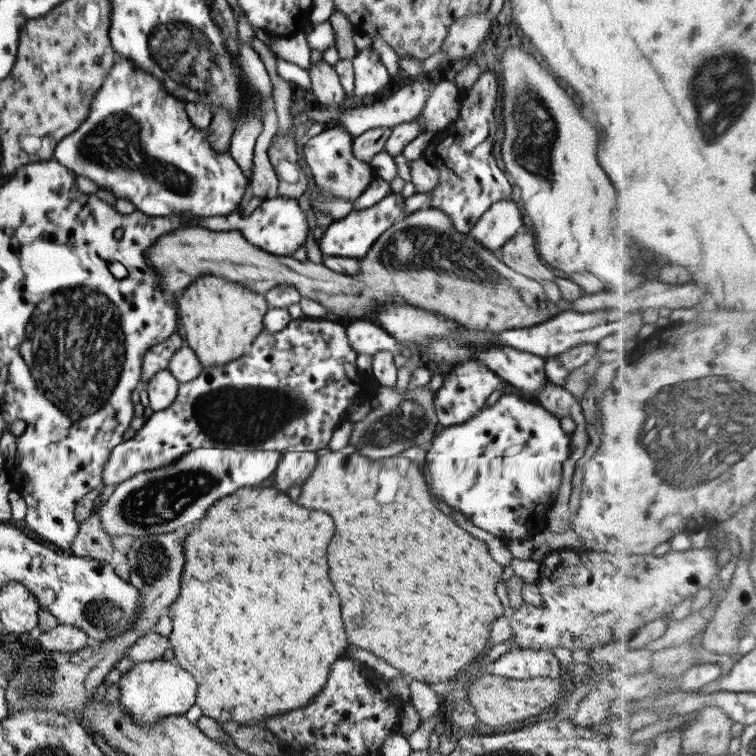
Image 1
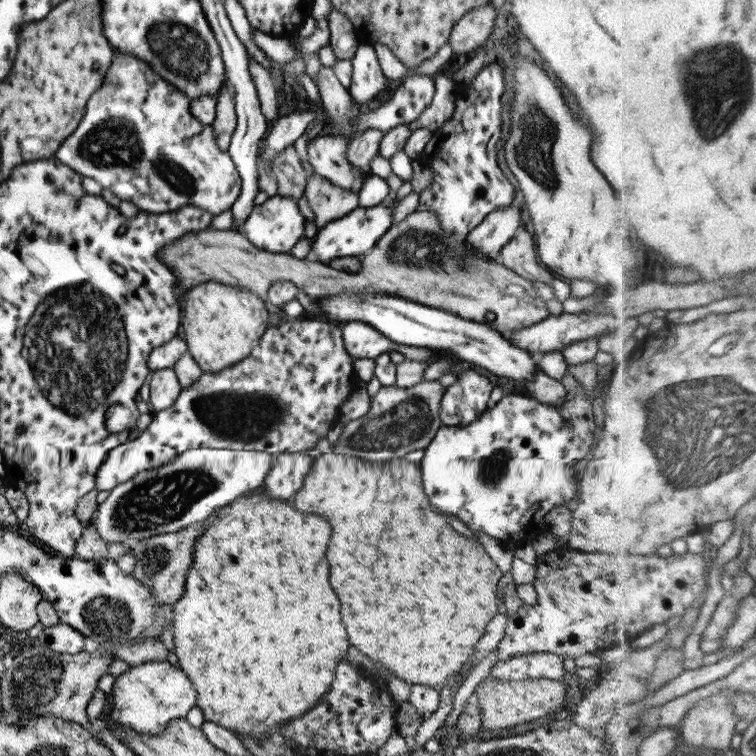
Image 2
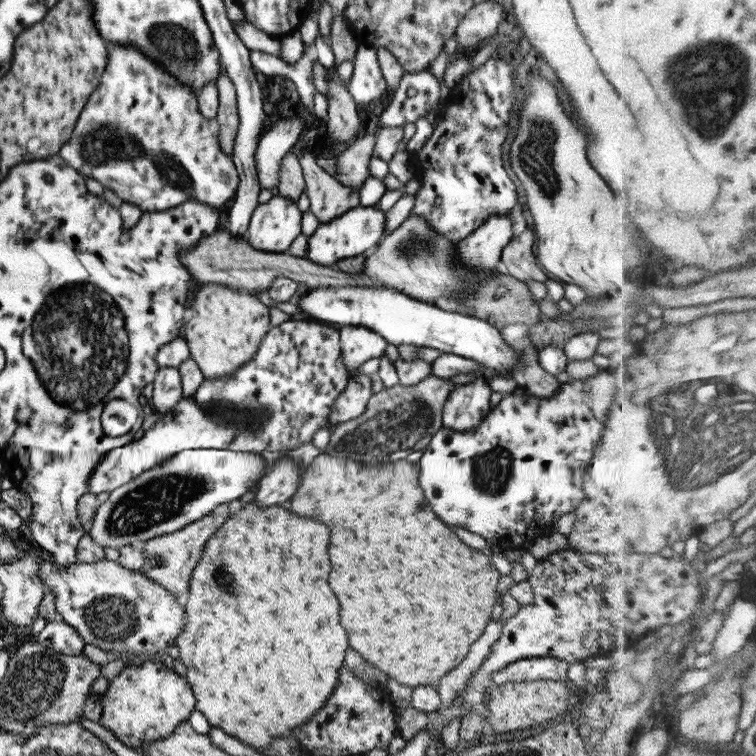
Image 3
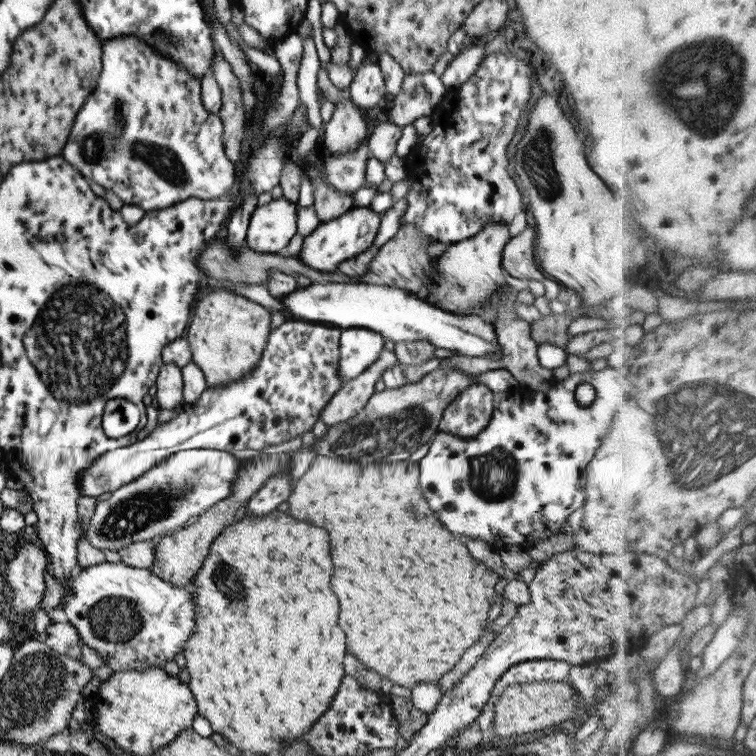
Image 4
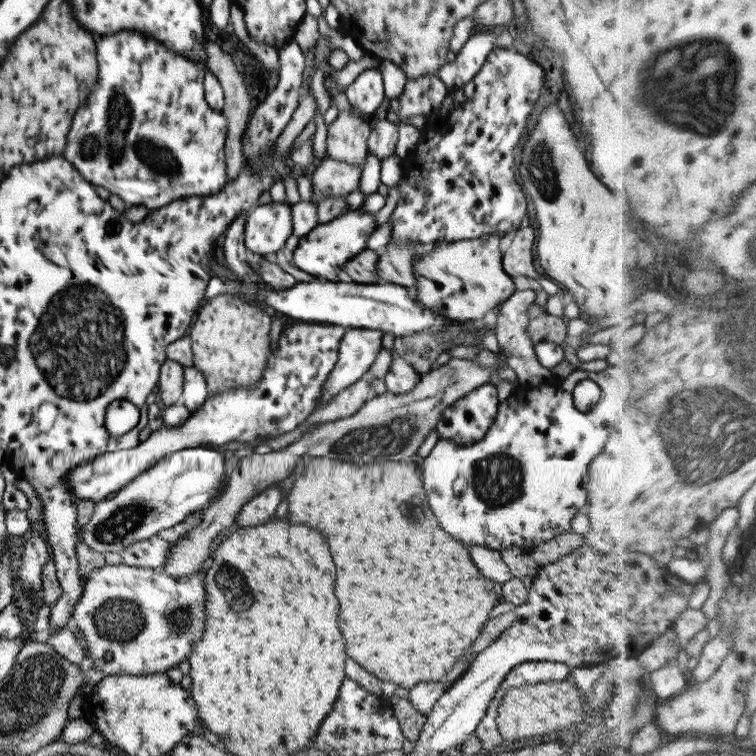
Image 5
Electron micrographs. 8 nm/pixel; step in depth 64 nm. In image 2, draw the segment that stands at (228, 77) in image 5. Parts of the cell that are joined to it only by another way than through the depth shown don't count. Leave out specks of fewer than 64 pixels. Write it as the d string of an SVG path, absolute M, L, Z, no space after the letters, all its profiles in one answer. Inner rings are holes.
M223 83L216 94L214 120L210 125L213 128L215 144L220 148L221 152L228 150L231 135L233 135L236 128L233 98L232 90Z

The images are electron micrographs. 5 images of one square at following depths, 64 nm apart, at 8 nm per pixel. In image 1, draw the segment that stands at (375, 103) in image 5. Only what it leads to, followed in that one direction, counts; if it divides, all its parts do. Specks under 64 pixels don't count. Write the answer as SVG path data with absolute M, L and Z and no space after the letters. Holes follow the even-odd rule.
M370 46L359 49L352 62L353 68L353 103L370 101L377 91L391 79L389 72L379 60L379 54Z

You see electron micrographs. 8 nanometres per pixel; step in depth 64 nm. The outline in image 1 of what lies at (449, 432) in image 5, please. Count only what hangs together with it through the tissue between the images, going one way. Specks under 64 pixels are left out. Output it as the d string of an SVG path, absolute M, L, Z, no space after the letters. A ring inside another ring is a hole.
M477 360L465 362L465 364L453 366L453 370L443 374L443 383L435 391L433 396L433 411L437 422L442 427L461 424L475 416L483 407L485 400L493 390L499 390L500 394L513 393L513 388L503 381L497 374L490 372L487 368L480 366Z

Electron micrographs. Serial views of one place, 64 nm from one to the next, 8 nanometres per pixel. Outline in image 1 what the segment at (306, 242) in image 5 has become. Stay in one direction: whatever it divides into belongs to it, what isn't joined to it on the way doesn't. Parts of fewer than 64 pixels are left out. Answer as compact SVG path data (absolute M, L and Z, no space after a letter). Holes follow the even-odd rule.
M390 193L369 208L347 213L340 220L332 221L319 239L318 249L323 256L360 259L377 238L399 219L403 218L403 201L400 193Z

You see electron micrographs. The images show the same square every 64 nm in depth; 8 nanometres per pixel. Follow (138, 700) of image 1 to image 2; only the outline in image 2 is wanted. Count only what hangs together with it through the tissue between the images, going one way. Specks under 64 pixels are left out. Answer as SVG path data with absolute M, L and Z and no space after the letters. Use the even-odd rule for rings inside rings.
M151 661L125 669L115 677L110 690L111 710L104 722L113 721L137 734L155 736L165 730L167 722L185 719L196 704L196 692L187 675L167 661Z

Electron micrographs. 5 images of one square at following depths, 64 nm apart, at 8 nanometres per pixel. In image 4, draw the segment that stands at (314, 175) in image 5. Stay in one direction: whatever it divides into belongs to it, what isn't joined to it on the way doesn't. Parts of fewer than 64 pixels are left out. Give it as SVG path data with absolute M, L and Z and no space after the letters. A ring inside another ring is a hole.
M361 142L355 153L335 157L324 156L319 162L321 178L335 190L335 192L352 193L364 186L365 166L368 160L369 146Z

